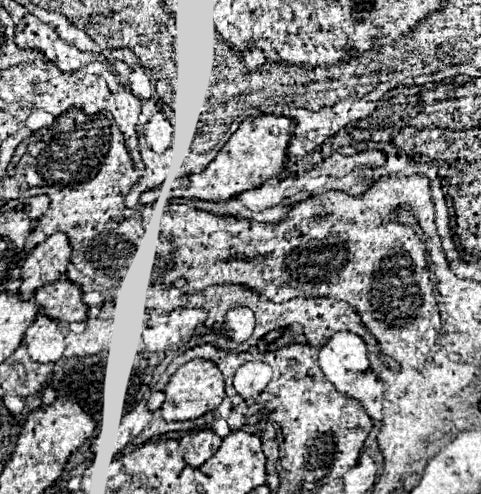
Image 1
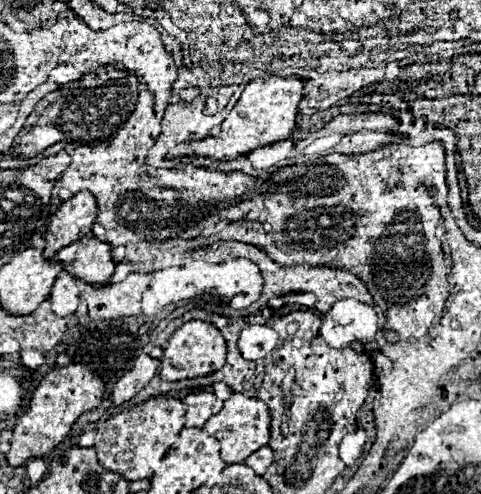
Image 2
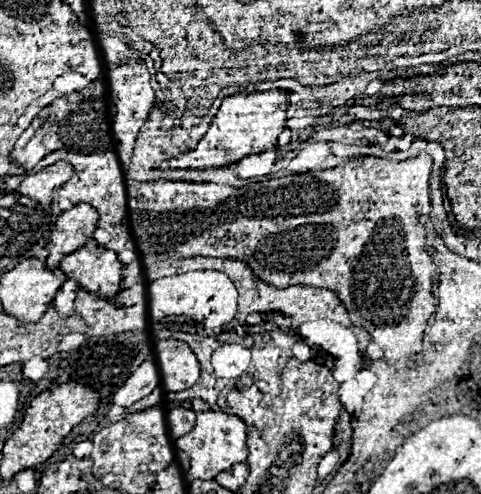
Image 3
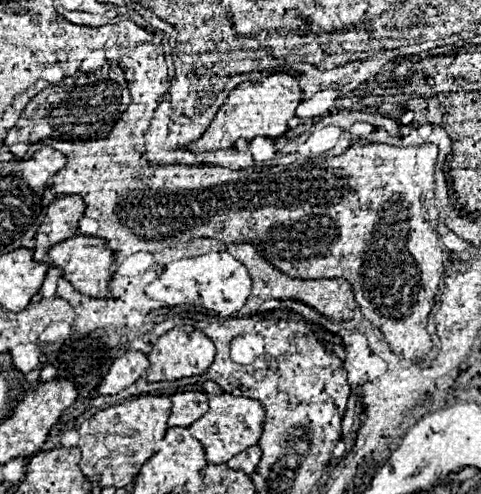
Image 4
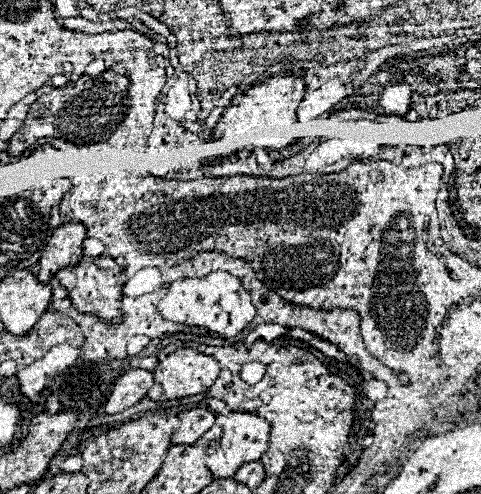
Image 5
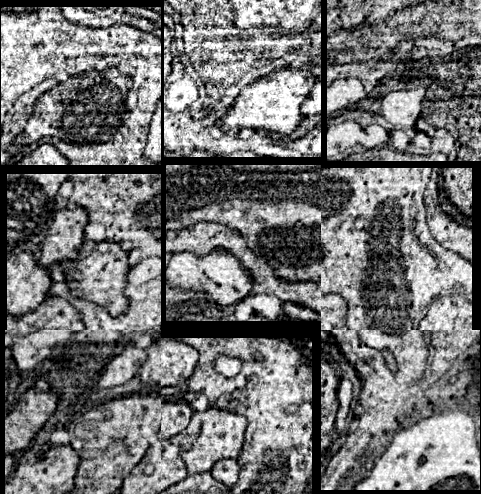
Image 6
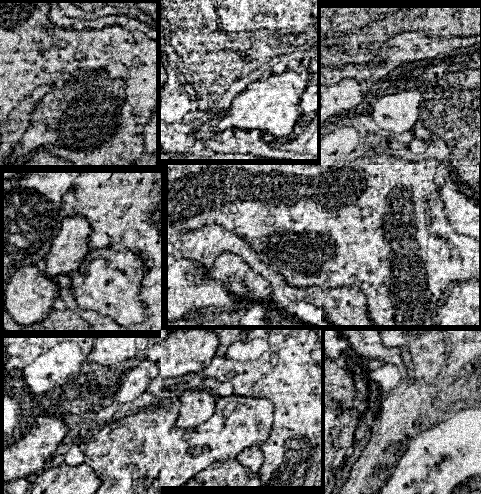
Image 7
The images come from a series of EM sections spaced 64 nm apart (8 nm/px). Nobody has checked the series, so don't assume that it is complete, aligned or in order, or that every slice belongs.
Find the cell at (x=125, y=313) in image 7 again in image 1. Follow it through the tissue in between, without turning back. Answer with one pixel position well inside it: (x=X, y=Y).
(x=63, y=300)

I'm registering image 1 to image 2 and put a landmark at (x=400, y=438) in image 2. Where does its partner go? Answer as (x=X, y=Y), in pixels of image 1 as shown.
(x=409, y=469)

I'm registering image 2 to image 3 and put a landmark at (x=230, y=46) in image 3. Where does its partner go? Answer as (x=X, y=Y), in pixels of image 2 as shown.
(x=254, y=29)

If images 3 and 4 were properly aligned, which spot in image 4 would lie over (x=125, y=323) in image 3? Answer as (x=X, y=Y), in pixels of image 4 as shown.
(x=107, y=315)

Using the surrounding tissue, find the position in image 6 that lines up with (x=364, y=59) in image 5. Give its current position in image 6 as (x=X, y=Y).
(x=373, y=66)

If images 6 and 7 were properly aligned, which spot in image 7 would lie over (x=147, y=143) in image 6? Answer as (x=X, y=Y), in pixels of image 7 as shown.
(x=143, y=147)

